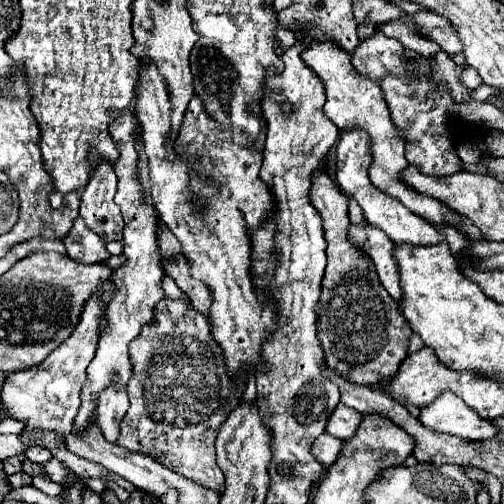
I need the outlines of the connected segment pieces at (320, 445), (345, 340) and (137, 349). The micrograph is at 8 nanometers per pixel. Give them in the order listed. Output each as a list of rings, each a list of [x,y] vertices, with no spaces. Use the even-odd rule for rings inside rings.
[[[320,434],[312,444],[312,454],[316,454],[318,456],[316,460],[320,460],[320,464],[324,464],[328,468],[338,458],[340,448],[342,448],[342,440],[340,438],[332,438],[328,434]]]
[[[316,172],[314,184],[312,184],[312,204],[316,206],[322,224],[324,224],[324,238],[326,238],[326,256],[328,256],[328,266],[322,282],[322,296],[316,306],[318,314],[318,340],[324,348],[326,356],[326,366],[332,368],[334,372],[340,372],[346,380],[352,380],[354,384],[372,384],[380,388],[380,380],[388,380],[388,376],[396,374],[396,368],[402,364],[404,356],[408,356],[408,338],[412,330],[408,328],[404,316],[398,310],[398,304],[392,300],[392,296],[384,290],[380,284],[372,260],[358,250],[350,240],[348,240],[348,198],[340,192],[338,184],[324,172]]]
[[[174,256],[164,272],[174,278],[192,304],[186,296],[160,300],[160,304],[156,304],[156,324],[142,328],[140,336],[132,340],[132,380],[128,380],[130,408],[120,422],[120,440],[116,440],[116,444],[130,452],[156,458],[166,468],[172,468],[172,472],[222,494],[224,474],[216,464],[214,442],[220,424],[238,408],[246,382],[232,380],[226,374],[222,352],[208,334],[208,320],[204,320],[210,306],[208,288],[190,276],[182,256]]]

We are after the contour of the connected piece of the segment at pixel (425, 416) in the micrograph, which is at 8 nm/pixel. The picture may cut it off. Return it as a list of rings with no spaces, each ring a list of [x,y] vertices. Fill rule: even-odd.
[[[442,392],[434,404],[420,408],[418,420],[430,430],[454,434],[464,440],[482,440],[496,434],[490,420],[480,418],[452,392]]]

